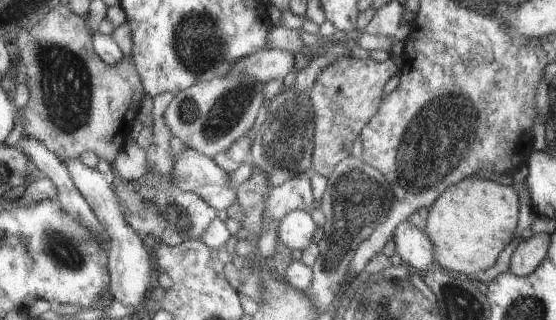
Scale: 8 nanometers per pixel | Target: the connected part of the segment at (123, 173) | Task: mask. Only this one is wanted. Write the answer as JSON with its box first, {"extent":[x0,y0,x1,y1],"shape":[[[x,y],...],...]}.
{"extent":[114,139,149,180],"shape":[[[128,139],[122,152],[115,158],[114,166],[118,175],[128,180],[145,177],[149,169],[148,151],[137,145],[136,140]]]}

